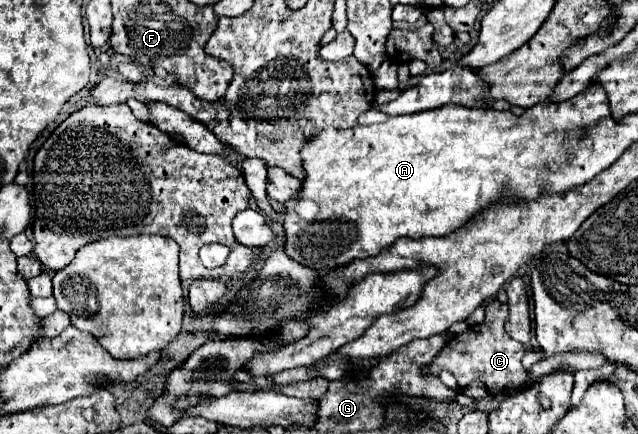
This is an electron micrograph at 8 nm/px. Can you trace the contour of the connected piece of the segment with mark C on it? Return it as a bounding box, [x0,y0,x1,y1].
[430,300,532,398]

